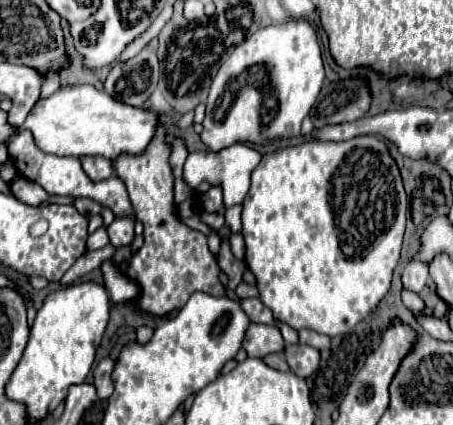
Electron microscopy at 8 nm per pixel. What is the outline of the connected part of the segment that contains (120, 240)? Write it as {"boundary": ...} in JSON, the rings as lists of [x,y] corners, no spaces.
{"boundary":[[[117,218],[109,228],[107,228],[107,234],[111,238],[111,244],[115,248],[123,248],[123,246],[129,246],[135,238],[135,232],[133,232],[133,220],[131,218]]]}

